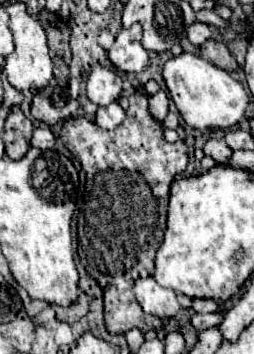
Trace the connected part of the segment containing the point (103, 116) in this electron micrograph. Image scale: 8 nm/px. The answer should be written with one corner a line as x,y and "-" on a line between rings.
111,102
111,104
105,106
105,108
99,108
97,114
95,114
95,122
97,122
101,128
105,128
105,130
117,128
123,120
125,120
125,110
123,110
117,102

